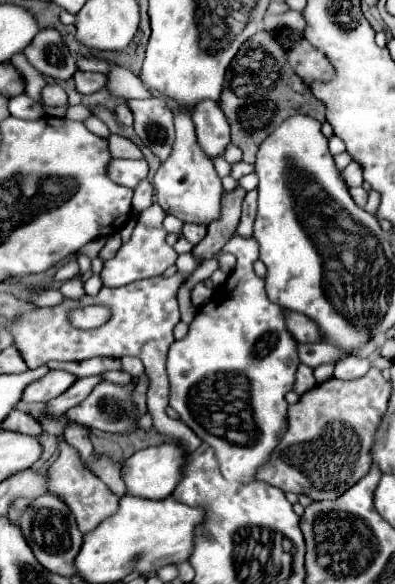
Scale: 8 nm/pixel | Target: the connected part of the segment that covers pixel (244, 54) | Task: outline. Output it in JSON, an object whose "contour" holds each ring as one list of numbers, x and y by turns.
{"contour":[[267,30,253,34,231,60,219,106,231,124,231,142,243,150,243,160,247,164,255,164,259,144,285,118,299,112,325,122,325,104,317,100,309,86,293,72,283,46]]}

